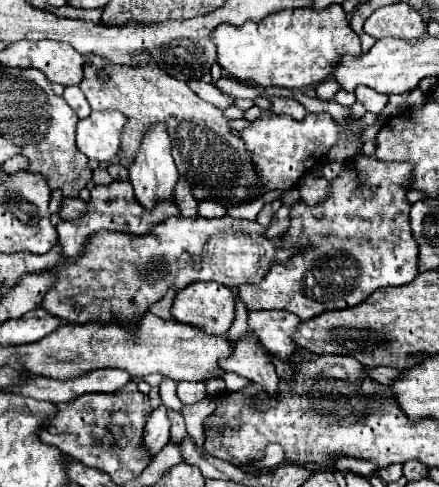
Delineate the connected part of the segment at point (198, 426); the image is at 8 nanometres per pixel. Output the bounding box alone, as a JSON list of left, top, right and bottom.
[182,398,216,448]

